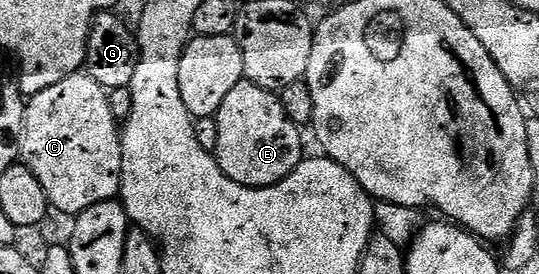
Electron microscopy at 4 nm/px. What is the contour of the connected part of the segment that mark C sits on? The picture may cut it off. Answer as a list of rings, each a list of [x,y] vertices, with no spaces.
[[[80,71],[73,76],[63,78],[63,82],[55,82],[55,86],[47,86],[47,90],[28,97],[25,106],[25,121],[23,122],[23,134],[21,135],[21,155],[19,160],[20,163],[27,166],[27,170],[31,170],[31,174],[35,174],[35,178],[39,178],[39,186],[43,186],[43,194],[47,194],[50,205],[56,211],[58,208],[59,211],[66,212],[69,218],[80,216],[83,210],[91,210],[91,206],[99,206],[99,202],[117,200],[121,194],[123,154],[121,153],[121,128],[119,127],[119,121],[111,114],[109,92],[103,86],[99,86],[99,82],[95,82],[95,78],[91,78],[84,71]]]

